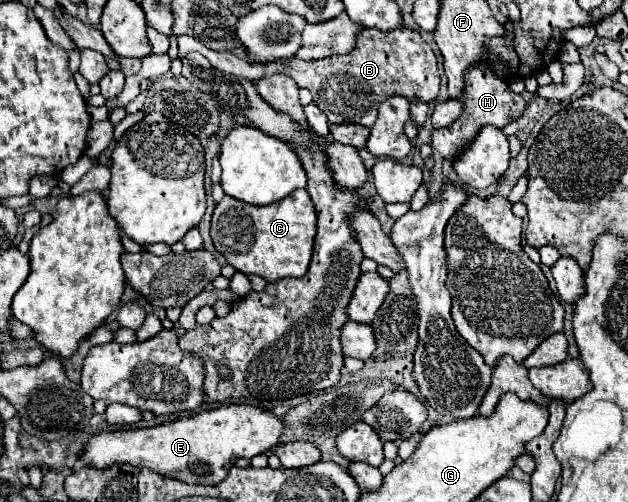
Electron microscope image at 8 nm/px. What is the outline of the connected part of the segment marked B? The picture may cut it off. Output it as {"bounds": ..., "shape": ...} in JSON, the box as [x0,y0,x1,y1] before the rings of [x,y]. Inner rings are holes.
{"bounds":[179,26,439,128],"shape":[[[407,26],[397,28],[395,32],[379,32],[373,28],[361,28],[357,34],[355,48],[345,56],[329,56],[325,60],[299,60],[291,58],[285,62],[271,62],[271,64],[251,64],[231,56],[227,52],[211,52],[199,40],[191,36],[179,36],[179,54],[185,56],[187,52],[201,52],[205,58],[219,70],[243,76],[253,82],[271,74],[287,74],[297,82],[299,88],[309,88],[313,94],[313,102],[325,112],[331,124],[361,124],[371,128],[377,118],[377,108],[387,96],[401,94],[405,98],[419,98],[425,102],[433,102],[439,96],[439,72],[437,72],[437,58],[433,50],[423,42],[417,30]]]}

